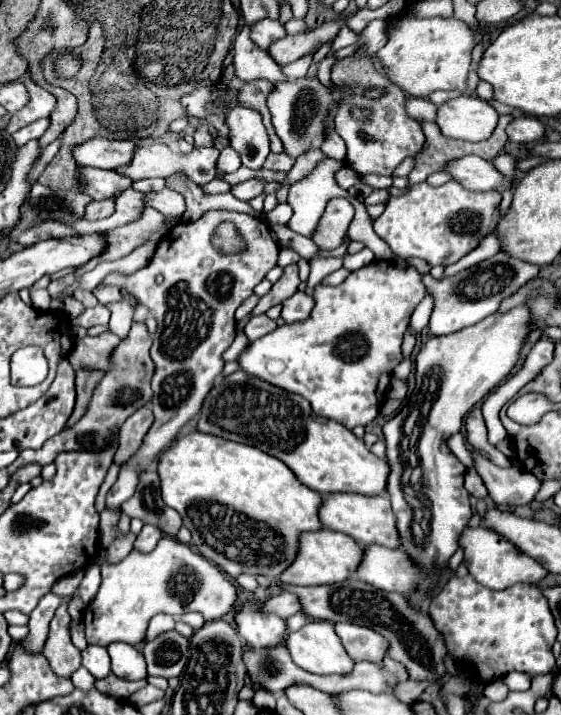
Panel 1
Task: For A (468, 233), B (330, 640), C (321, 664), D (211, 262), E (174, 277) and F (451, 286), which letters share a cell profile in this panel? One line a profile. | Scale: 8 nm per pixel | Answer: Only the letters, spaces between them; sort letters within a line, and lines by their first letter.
A
B C
D E
F

